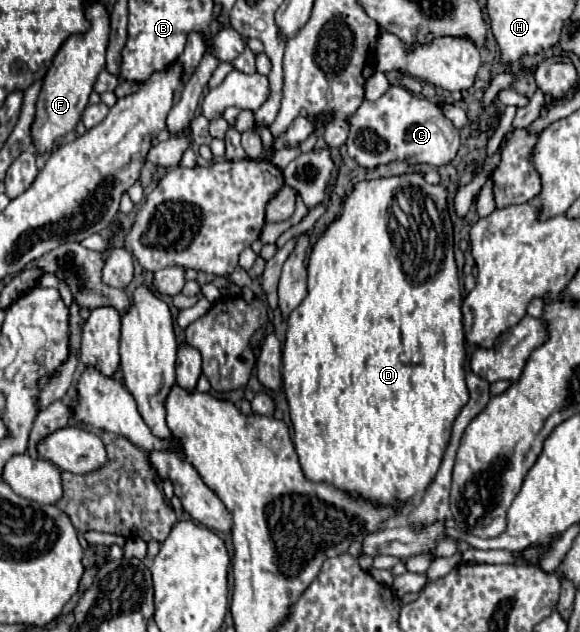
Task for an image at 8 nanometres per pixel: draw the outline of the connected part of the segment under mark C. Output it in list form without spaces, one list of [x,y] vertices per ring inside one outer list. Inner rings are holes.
[[[391,85],[377,101],[365,99],[347,123],[347,153],[367,169],[393,161],[411,161],[413,165],[429,163],[433,167],[441,167],[449,163],[459,149],[459,133],[453,123],[443,117],[433,101],[413,95],[403,85]]]

